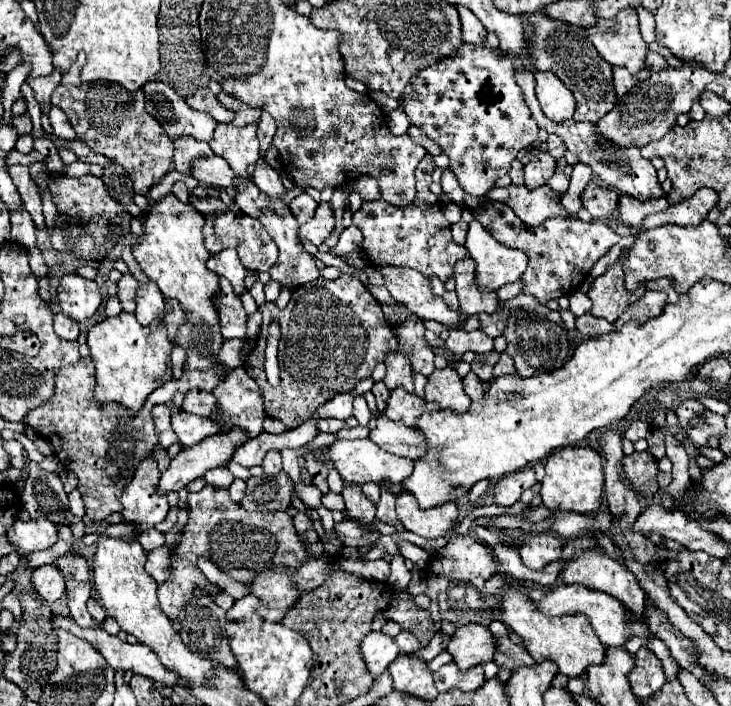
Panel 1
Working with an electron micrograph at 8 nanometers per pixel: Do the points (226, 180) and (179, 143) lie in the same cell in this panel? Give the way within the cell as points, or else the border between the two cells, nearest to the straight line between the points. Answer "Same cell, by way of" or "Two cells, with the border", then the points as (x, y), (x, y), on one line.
Two cells, with the border (191, 176), (191, 167), (195, 159), (199, 158), (200, 156), (212, 155), (213, 153)

